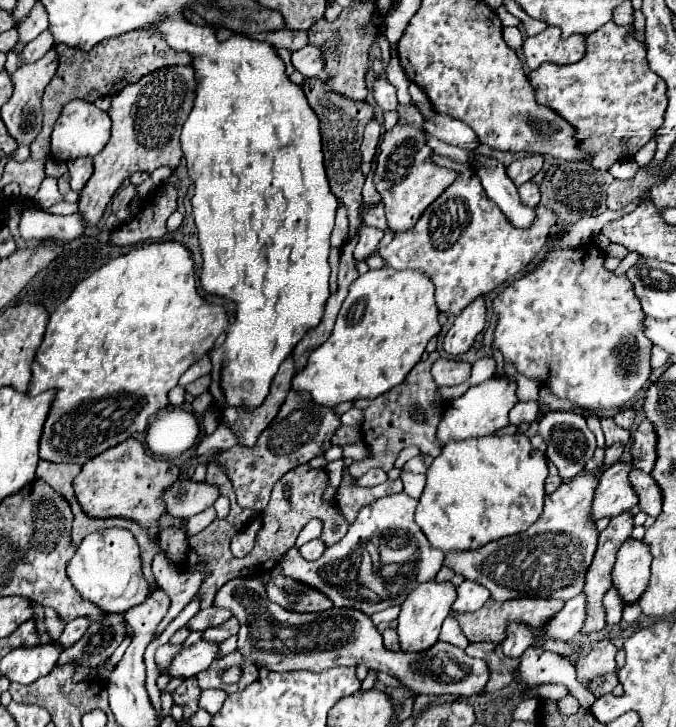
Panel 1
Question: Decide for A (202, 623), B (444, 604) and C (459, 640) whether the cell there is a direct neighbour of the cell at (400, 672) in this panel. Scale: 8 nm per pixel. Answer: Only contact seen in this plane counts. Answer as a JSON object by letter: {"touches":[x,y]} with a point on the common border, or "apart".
{"A":{"touches":[224,607]},"B":{"touches":[418,651]},"C":{"touches":[452,644]}}

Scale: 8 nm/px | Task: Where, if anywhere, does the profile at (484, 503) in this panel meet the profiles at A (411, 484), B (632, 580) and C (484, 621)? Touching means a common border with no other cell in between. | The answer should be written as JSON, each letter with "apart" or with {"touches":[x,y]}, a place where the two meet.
{"A":{"touches":[424,485]},"B":"apart","C":"apart"}

